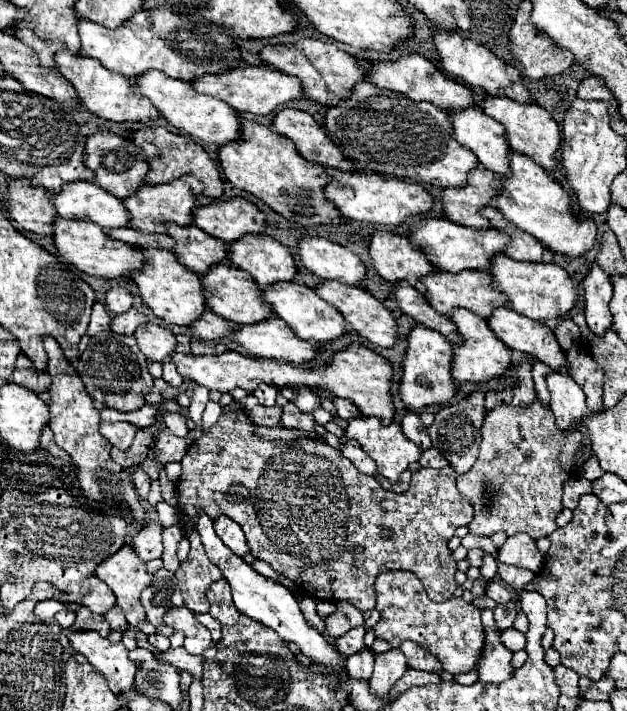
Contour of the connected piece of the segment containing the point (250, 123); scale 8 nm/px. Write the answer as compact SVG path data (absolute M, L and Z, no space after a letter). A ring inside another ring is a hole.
M242 120L240 126L240 138L218 148L218 162L224 170L224 176L236 188L254 194L274 212L298 226L340 224L342 216L324 198L324 186L330 184L330 176L320 164L304 160L294 142L272 132L268 126L256 124L254 120Z

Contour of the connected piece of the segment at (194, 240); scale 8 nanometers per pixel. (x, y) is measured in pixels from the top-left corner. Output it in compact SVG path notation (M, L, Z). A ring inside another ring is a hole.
M166 224L168 234L174 238L174 256L182 266L202 276L212 264L226 260L226 244L198 226Z

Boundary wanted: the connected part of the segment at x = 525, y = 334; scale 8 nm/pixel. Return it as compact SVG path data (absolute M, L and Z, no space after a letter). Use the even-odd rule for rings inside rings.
M500 306L488 318L488 326L506 346L534 356L558 372L568 372L566 356L546 324Z

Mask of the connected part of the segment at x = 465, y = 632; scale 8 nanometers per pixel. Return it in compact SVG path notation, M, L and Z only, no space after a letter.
M386 570L376 578L376 610L382 614L380 622L372 628L378 640L386 640L394 648L404 640L414 640L430 650L450 674L474 670L484 644L480 608L474 604L462 598L450 598L442 604L432 602L414 574L408 570Z

